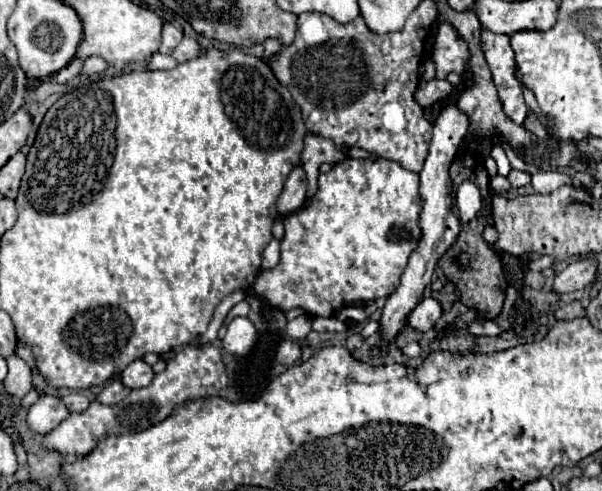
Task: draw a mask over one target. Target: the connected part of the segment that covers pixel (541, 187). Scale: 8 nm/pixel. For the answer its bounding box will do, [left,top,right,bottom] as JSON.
[531,171,575,195]

